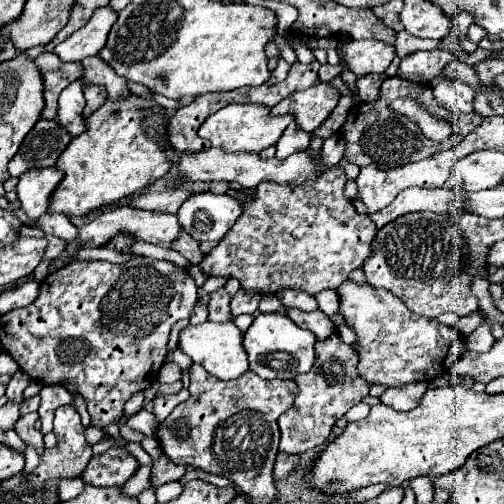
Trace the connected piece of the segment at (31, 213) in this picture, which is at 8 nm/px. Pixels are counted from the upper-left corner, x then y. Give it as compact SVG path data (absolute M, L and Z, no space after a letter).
M55 167L51 169L31 169L19 177L17 183L17 197L21 203L21 209L25 215L35 221L35 217L41 217L47 209L49 195L63 179L63 173Z

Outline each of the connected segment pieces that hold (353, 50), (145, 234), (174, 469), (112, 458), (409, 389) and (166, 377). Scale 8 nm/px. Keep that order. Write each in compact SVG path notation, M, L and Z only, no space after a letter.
M375 39L351 41L345 47L345 57L355 75L385 73L395 57L395 45L383 45L383 41Z
M119 205L119 207L111 207L111 209L103 211L91 223L87 223L85 227L81 227L77 239L71 241L67 245L67 249L57 259L61 259L63 263L67 263L75 255L77 249L81 249L81 247L93 247L93 245L97 245L97 247L99 245L105 245L117 233L127 233L127 235L133 235L133 237L143 239L147 243L155 243L155 245L161 245L161 247L171 249L171 241L179 235L179 229L181 229L181 225L177 221L177 215L173 215L173 213L147 211L147 209L137 209L137 207L129 207L129 205Z
M159 457L153 463L153 471L151 471L151 483L153 485L161 485L167 481L179 481L185 475L185 467L183 465L173 465L171 461L165 461L163 457Z
M113 445L101 455L95 455L83 471L83 481L97 487L121 487L135 475L139 463L125 447Z
M409 383L403 387L393 387L387 389L381 395L381 401L393 409L411 409L417 405L421 395L427 391L427 383Z
M175 362L164 363L158 373L159 383L173 383L180 380L182 377L182 371L179 365Z

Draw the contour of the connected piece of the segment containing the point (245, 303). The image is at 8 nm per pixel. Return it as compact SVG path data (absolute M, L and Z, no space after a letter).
M237 291L237 295L231 299L231 315L243 315L243 313L255 313L261 297L251 297L243 291Z

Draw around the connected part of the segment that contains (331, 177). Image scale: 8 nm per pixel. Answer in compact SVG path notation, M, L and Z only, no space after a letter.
M307 152L319 171L317 181L305 183L301 187L263 181L255 187L255 195L249 195L243 189L239 191L245 195L243 213L239 221L229 229L229 233L221 239L221 243L203 255L199 269L205 275L237 279L241 283L241 289L251 295L275 295L283 289L299 289L309 295L317 295L325 289L337 291L339 285L347 281L351 271L365 265L365 259L371 255L371 241L377 233L375 223L367 215L359 215L351 201L343 195L343 185L347 181L343 169L335 165L321 165L321 152Z

